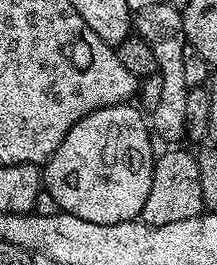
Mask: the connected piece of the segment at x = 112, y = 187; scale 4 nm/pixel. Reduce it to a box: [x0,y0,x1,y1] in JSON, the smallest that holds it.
[45,102,156,225]

